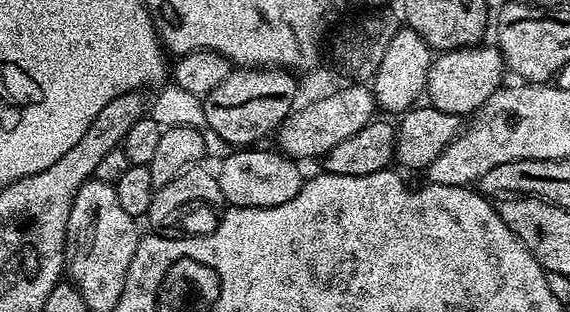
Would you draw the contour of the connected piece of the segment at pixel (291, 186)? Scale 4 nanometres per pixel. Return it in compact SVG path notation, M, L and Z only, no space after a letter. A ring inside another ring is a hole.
M245 146L230 151L233 153L215 172L226 205L235 208L270 208L283 206L283 202L291 202L291 198L299 194L303 183L302 165L280 151L272 151L264 152L261 146Z

